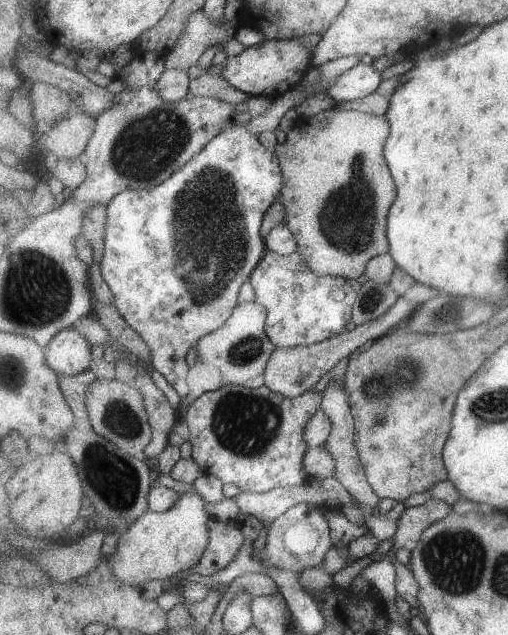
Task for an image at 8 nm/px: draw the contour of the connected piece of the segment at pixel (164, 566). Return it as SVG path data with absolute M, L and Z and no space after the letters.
M197 493L181 494L178 503L163 514L148 510L120 535L115 554L109 565L115 576L128 587L139 589L144 581L160 579L164 583L174 581L202 559L209 542L209 521L211 515L206 509L206 501Z

